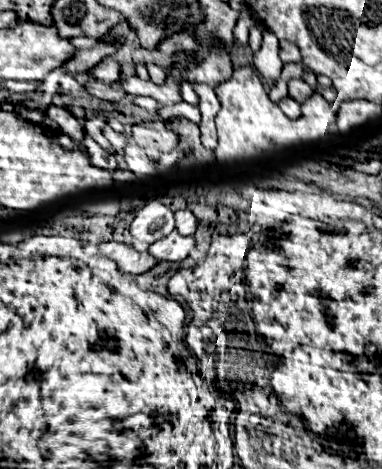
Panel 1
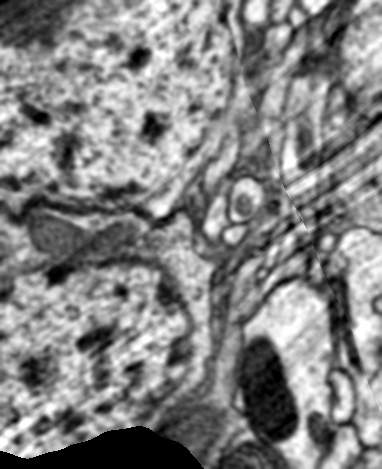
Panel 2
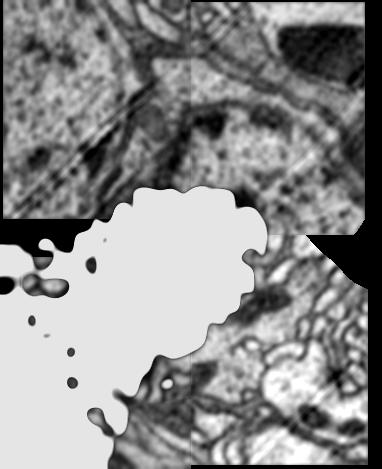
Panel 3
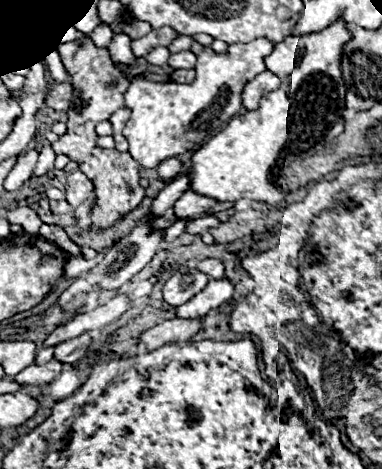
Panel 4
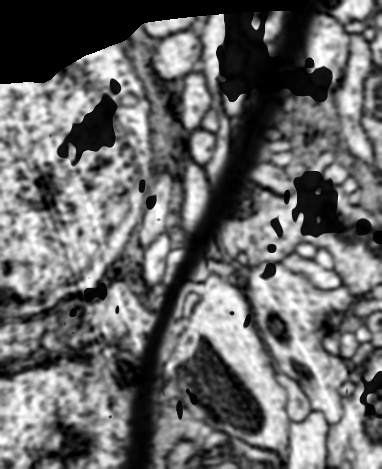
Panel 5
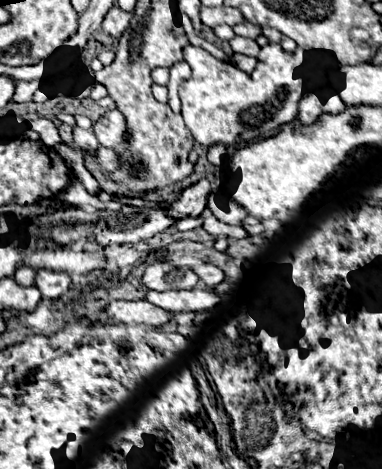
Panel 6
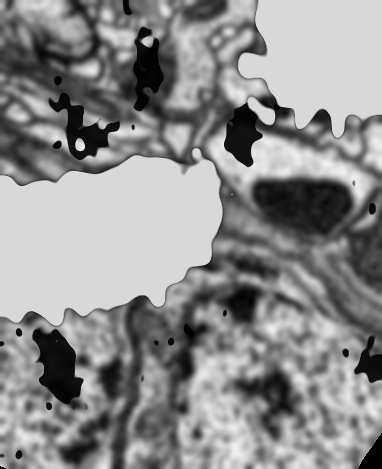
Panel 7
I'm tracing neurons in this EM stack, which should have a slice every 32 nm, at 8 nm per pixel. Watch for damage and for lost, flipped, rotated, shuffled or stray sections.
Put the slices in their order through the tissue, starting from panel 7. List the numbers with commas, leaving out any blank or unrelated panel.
7, 5, 3, 6, 4, 2, 1

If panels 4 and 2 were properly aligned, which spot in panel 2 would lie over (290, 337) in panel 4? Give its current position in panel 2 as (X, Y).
(122, 222)

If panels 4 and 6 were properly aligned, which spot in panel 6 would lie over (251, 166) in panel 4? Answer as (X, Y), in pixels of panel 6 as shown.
(291, 188)

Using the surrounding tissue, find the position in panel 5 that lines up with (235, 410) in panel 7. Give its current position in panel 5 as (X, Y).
(32, 423)

